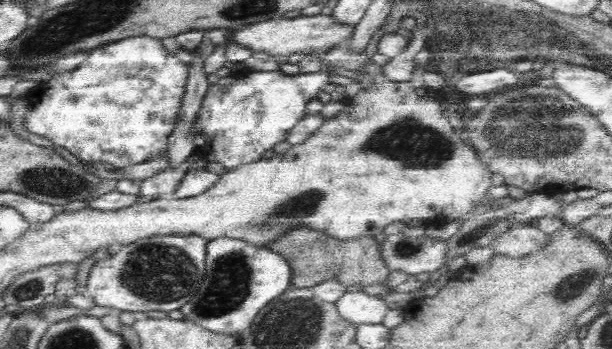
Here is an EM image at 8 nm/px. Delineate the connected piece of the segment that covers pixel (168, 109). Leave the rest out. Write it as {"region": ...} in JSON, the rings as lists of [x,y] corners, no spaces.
{"region":[[[132,36],[116,40],[92,49],[76,71],[56,74],[47,81],[48,85],[40,83],[28,96],[24,131],[52,141],[60,152],[72,153],[68,158],[77,163],[78,159],[84,163],[108,163],[118,169],[144,163],[167,153],[168,135],[175,126],[188,76],[189,67],[168,51],[160,39]]]}

